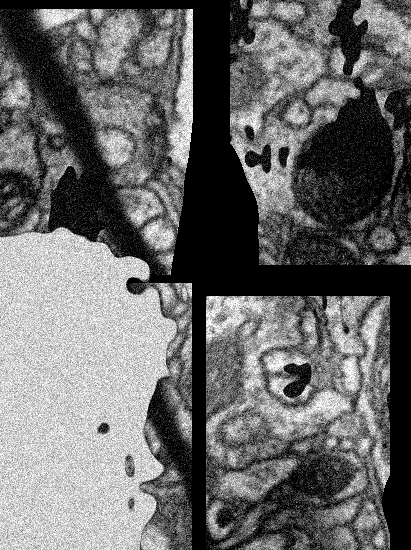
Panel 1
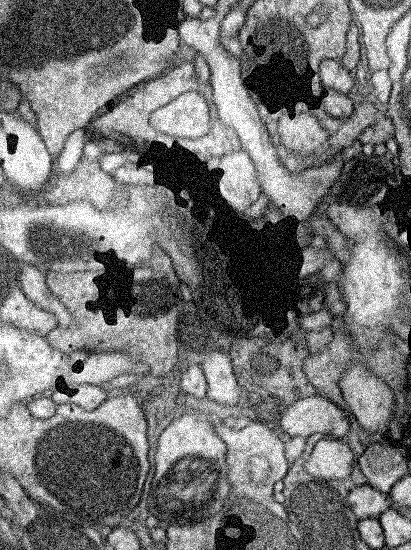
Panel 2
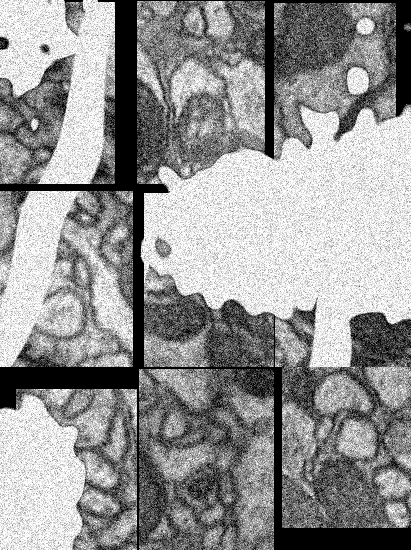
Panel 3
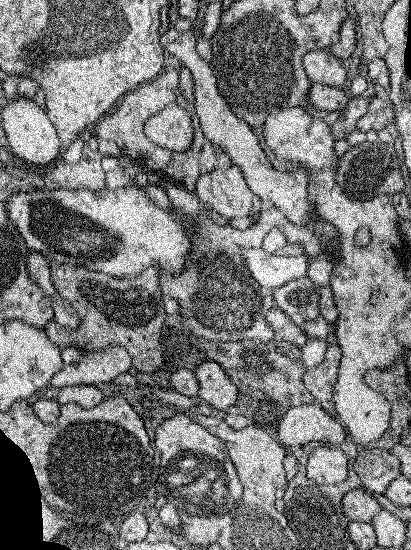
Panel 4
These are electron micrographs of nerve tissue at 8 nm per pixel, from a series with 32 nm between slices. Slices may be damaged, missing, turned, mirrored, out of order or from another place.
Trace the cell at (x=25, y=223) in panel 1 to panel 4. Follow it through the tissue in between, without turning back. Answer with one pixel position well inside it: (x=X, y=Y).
(x=182, y=435)

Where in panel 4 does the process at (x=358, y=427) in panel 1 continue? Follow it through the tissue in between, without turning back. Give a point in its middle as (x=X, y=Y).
(x=380, y=116)

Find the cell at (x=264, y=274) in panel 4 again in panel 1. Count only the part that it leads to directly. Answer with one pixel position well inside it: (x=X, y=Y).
(x=264, y=549)

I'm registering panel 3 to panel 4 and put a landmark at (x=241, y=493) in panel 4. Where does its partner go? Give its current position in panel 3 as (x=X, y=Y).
(x=236, y=126)

